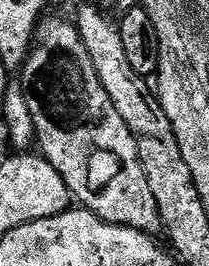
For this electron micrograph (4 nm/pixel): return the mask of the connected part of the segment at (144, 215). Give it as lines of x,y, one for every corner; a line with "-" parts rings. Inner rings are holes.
43,20
36,30
20,76
24,100
28,102
28,111
32,111
34,135
37,144
42,144
41,156
52,163
56,171
60,171
60,179
64,179
69,187
71,198
81,208
95,213
108,223
132,227
151,235
161,234
162,220
158,214
156,199
152,199
152,187
148,187
144,167
140,167
136,139
132,131
128,131
128,123
120,119
120,111
112,107
112,99
108,99
108,91
104,91
100,75
96,75
96,67
92,67
92,59
88,59
88,49
84,47
84,39
80,39
77,24

